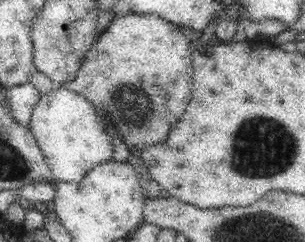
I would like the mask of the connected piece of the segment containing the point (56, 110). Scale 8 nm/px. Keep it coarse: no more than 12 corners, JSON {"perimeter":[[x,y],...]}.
{"perimeter":[[64,86],[28,127],[57,182],[112,158],[102,118]]}

